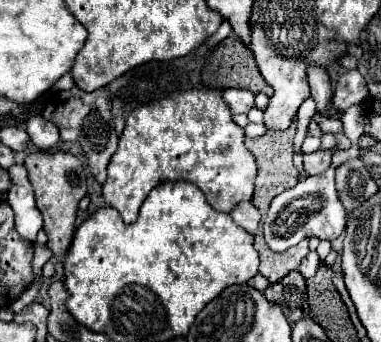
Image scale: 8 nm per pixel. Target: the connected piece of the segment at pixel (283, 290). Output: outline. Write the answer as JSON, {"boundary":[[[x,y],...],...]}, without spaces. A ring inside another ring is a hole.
{"boundary":[[[298,271],[288,273],[278,283],[272,283],[264,291],[264,297],[268,301],[280,305],[288,323],[296,323],[298,319],[304,319],[310,313],[308,301],[306,301],[306,283],[304,283],[304,277]]]}

